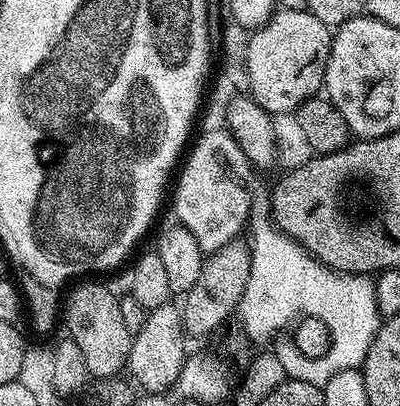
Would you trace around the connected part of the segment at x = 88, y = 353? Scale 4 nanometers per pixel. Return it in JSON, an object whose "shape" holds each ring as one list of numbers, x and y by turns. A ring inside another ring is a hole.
{"shape":[[82,281,77,284,79,285,78,288,75,289,74,292,71,293,70,296,65,296,64,299,64,327,66,323,66,331,65,334,68,336,69,339,72,341,76,341,77,348,80,349,81,356,84,357,84,365,88,369,88,373,91,377,93,377,95,380,98,378,99,381,110,381,113,380,115,377,121,376,118,375,121,373,121,371,124,371,124,368,129,364,130,361,130,340,132,338,132,334,130,333,128,326,124,325,123,322,123,314,120,313,120,305,119,305,119,296,117,294,110,292,108,288,105,287,102,283,86,283,90,281]]}

